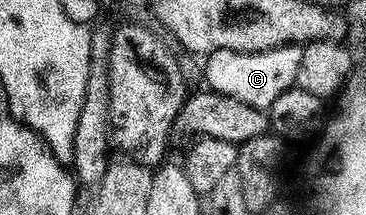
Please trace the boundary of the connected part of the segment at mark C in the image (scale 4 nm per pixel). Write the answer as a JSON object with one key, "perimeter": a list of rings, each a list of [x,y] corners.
{"perimeter":[[[282,45],[260,53],[213,51],[206,54],[205,61],[207,66],[203,69],[203,77],[207,80],[206,88],[210,92],[241,99],[241,103],[267,111],[277,95],[295,85],[297,67],[301,63],[301,48],[298,45]]]}

